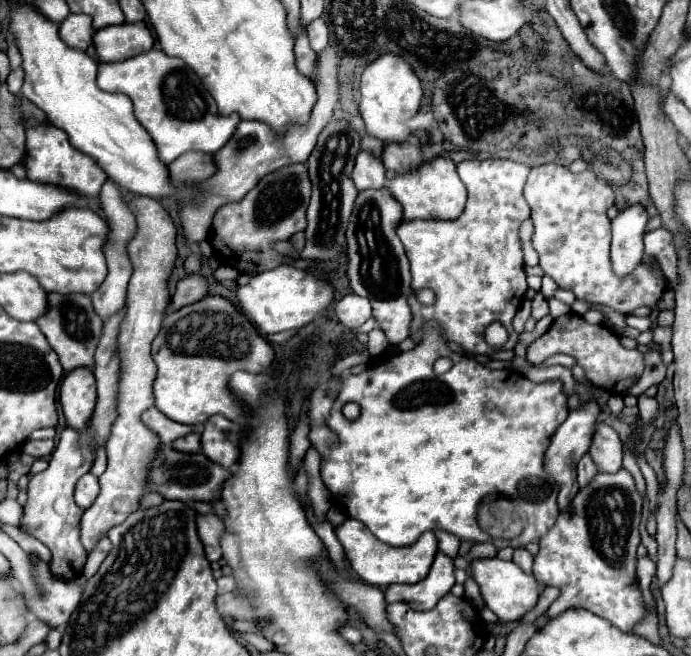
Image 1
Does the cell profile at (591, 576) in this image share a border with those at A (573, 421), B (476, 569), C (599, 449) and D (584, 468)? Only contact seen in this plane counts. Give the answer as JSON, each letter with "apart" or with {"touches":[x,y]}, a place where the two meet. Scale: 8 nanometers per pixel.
{"A":{"touches":[570,502]},"B":{"touches":[537,580]},"C":{"touches":[610,472]},"D":{"touches":[589,481]}}

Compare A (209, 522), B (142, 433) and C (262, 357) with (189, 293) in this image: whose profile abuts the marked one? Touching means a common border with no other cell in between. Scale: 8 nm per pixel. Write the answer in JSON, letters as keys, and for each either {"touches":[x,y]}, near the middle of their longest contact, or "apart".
{"A":"apart","B":{"touches":[168,304]},"C":{"touches":[189,304]}}

